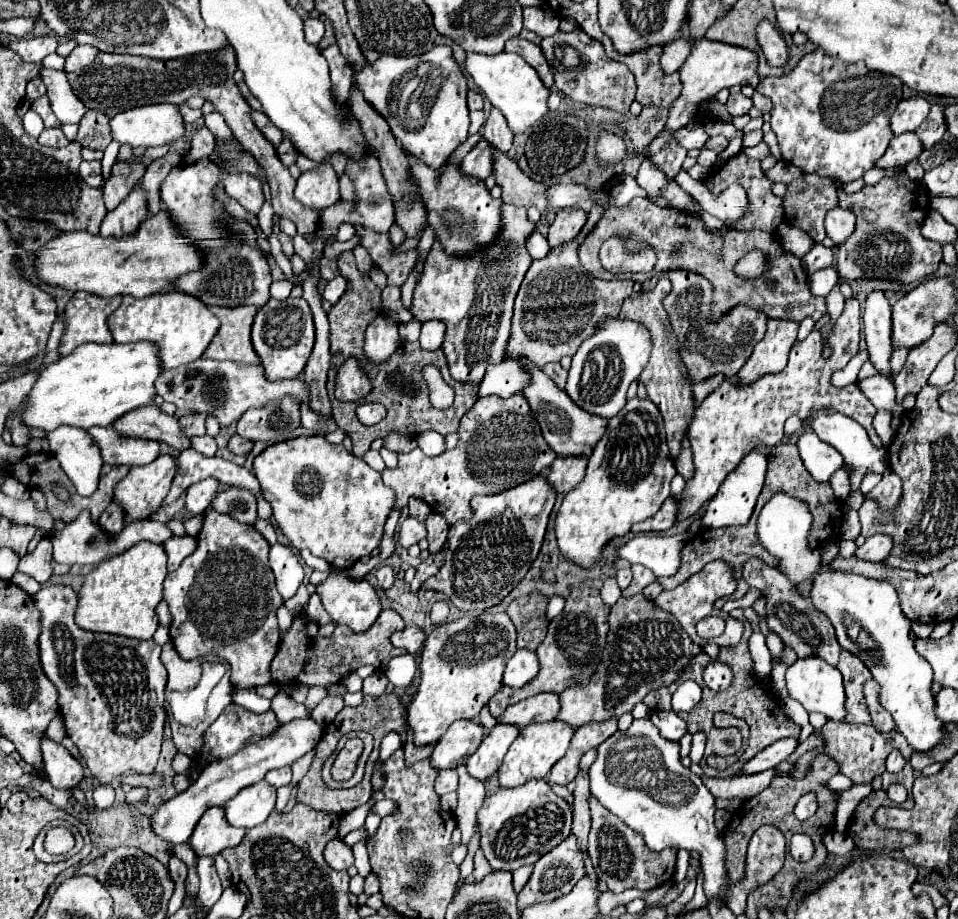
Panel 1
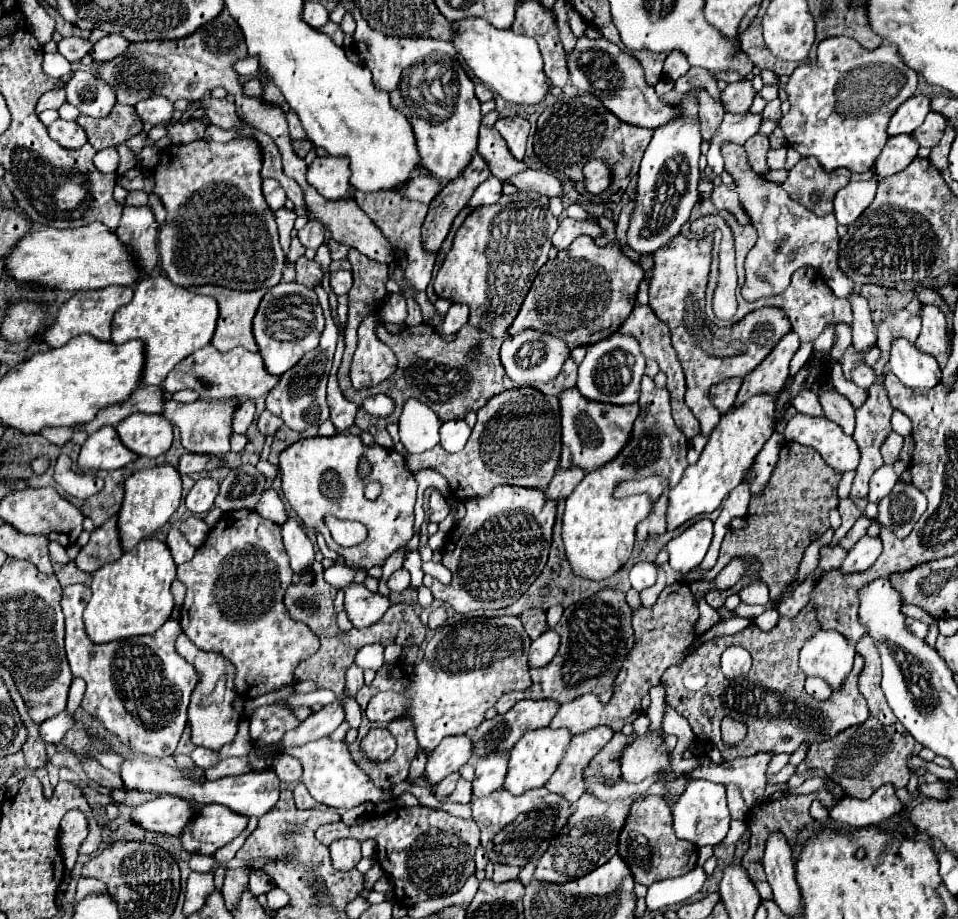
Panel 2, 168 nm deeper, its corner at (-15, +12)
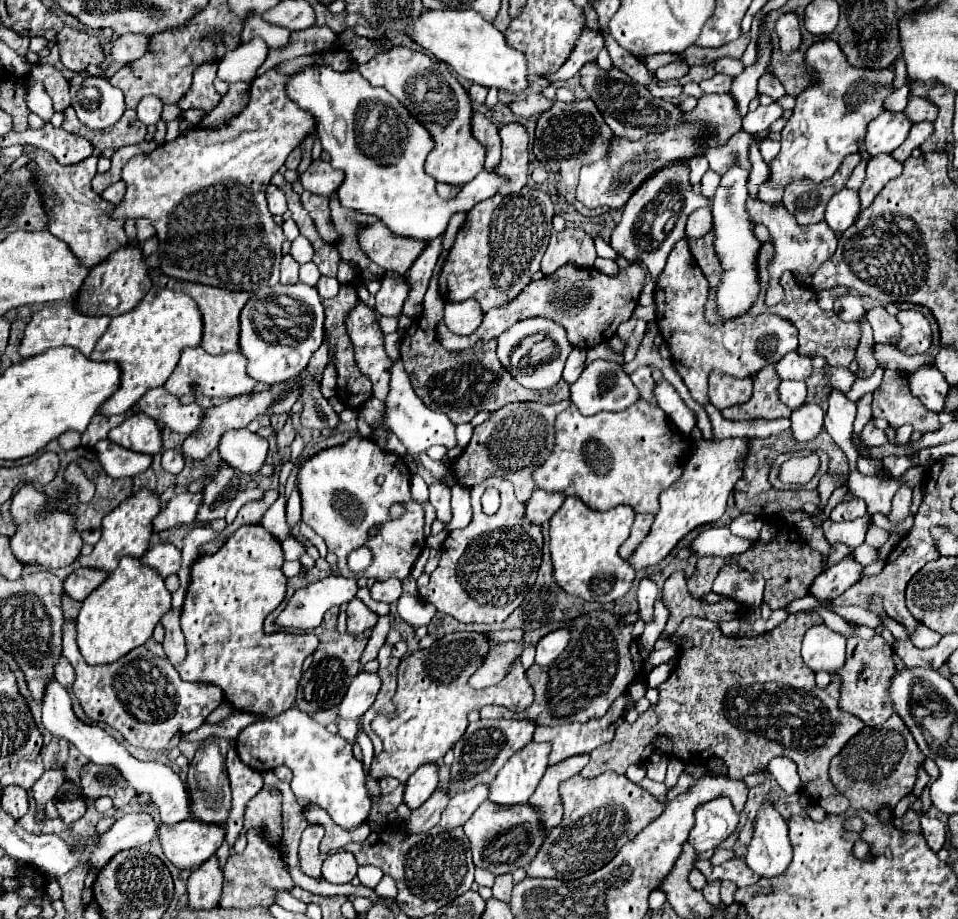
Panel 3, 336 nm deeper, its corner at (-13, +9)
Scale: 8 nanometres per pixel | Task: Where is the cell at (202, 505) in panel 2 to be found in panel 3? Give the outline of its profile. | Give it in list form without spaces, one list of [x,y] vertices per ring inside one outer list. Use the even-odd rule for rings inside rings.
[[[183,492],[179,496],[175,496],[167,508],[163,508],[155,518],[153,518],[153,532],[159,534],[163,530],[171,530],[175,526],[187,524],[191,526],[195,522],[195,512],[197,512],[197,504],[201,504],[201,492],[199,494],[189,494]]]

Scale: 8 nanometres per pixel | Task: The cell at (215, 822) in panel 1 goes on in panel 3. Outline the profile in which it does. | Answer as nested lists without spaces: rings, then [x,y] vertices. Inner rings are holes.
[[[183,820],[177,824],[161,824],[159,844],[173,866],[179,870],[195,870],[207,862],[225,840],[225,830],[215,824]]]

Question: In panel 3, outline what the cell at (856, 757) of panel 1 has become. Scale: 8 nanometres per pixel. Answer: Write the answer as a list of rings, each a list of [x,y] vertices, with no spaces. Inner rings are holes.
[[[891,714],[885,724],[873,728],[865,726],[853,736],[839,756],[833,758],[829,776],[833,786],[847,796],[853,808],[867,808],[869,812],[879,812],[881,808],[893,810],[901,798],[913,792],[917,770],[925,758],[905,722],[897,714]]]

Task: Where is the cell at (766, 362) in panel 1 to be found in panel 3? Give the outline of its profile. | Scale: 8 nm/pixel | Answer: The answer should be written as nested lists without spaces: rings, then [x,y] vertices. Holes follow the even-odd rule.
[[[773,366],[763,368],[761,372],[757,372],[757,376],[753,376],[753,396],[751,396],[751,400],[747,404],[731,406],[731,408],[721,410],[723,418],[727,418],[727,420],[789,418],[791,416],[791,408],[783,406],[777,400],[777,384],[779,382],[781,380],[775,374]]]

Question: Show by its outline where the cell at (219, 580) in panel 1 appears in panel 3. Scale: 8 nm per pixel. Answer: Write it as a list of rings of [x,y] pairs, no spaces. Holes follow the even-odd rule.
[[[259,524],[241,526],[213,556],[201,556],[191,568],[191,584],[185,594],[181,630],[185,634],[187,656],[175,668],[187,682],[203,682],[221,688],[225,702],[235,710],[273,718],[293,706],[303,660],[315,652],[319,640],[315,634],[263,632],[263,620],[285,600],[287,578],[281,572],[281,544]]]

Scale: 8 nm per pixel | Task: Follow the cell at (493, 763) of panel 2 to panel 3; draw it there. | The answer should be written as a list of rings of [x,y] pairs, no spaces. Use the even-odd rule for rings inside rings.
[[[477,784],[477,788],[471,788],[469,792],[461,792],[453,796],[441,814],[439,826],[449,828],[449,830],[463,826],[475,812],[475,808],[479,808],[479,804],[487,800],[487,794],[489,794],[489,786]]]

